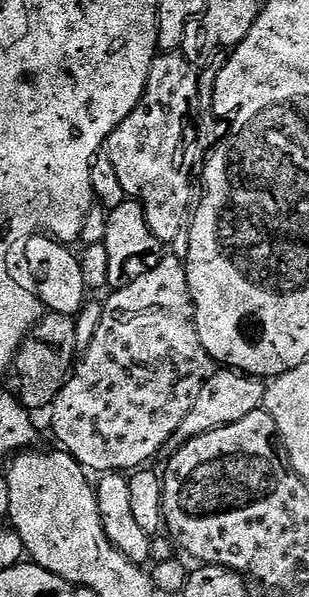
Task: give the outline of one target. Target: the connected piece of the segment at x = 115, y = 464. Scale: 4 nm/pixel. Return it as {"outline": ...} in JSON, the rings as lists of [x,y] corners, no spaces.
{"outline":[[[162,256],[155,271],[139,275],[135,283],[112,290],[108,295],[90,346],[74,364],[51,406],[53,433],[61,444],[58,446],[73,456],[82,469],[97,475],[124,474],[148,466],[152,462],[149,460],[172,442],[179,423],[187,419],[187,411],[195,403],[195,395],[203,391],[203,383],[215,371],[213,357],[199,339],[193,296],[187,283],[185,262],[180,256]]]}

